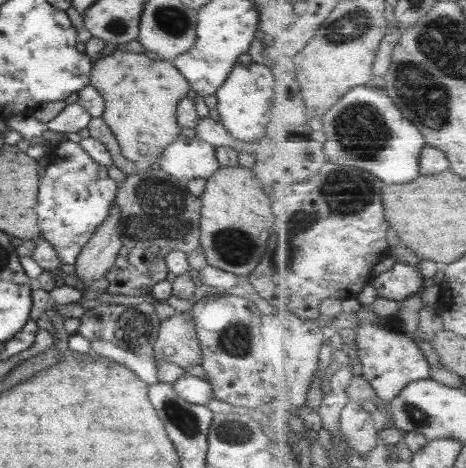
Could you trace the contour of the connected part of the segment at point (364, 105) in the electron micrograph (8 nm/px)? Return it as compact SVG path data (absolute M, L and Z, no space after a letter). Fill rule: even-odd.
M355 87L321 119L327 162L370 171L386 184L411 183L421 175L419 159L427 141L383 88Z

